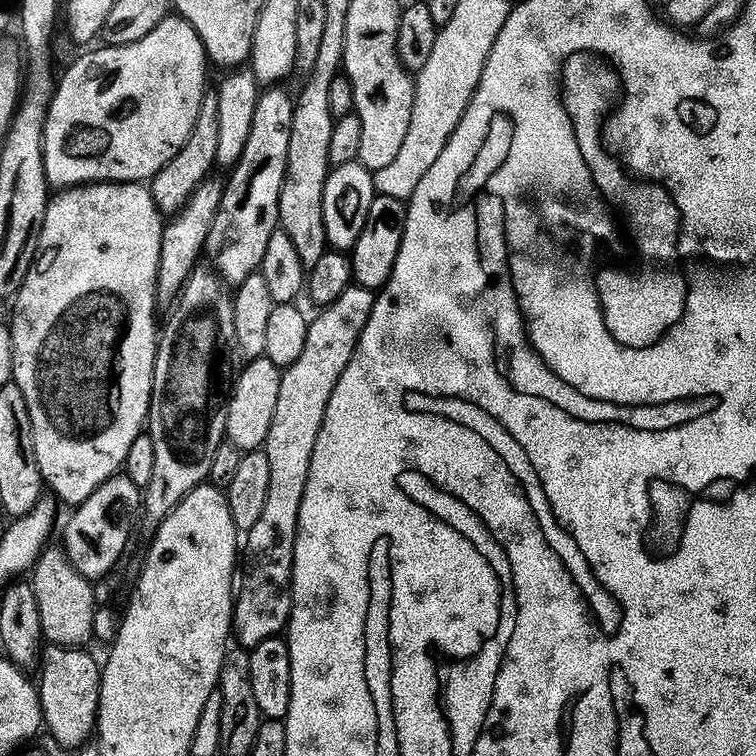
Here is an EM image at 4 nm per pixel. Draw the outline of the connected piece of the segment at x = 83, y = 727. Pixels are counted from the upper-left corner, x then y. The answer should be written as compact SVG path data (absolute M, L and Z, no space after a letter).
M45 643L38 657L40 680L38 676L38 691L40 703L46 717L46 732L56 739L55 743L65 750L75 750L89 743L96 731L96 716L100 712L100 674L101 665L83 647L67 648L61 644Z

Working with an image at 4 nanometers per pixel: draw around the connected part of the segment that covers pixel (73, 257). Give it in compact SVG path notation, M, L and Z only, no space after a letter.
M140 182L134 184L81 184L74 188L66 188L57 191L55 195L49 199L48 209L44 215L44 225L40 231L36 258L32 261L30 270L24 279L24 284L17 290L14 297L14 303L16 303L16 305L12 308L12 321L10 321L12 337L14 338L15 364L14 370L12 371L12 379L22 390L22 398L26 398L26 410L30 414L34 454L36 455L36 461L38 462L40 478L44 481L47 491L51 493L61 505L70 504L70 506L77 506L86 502L92 497L94 490L98 490L98 486L102 486L107 480L109 480L109 478L111 478L111 476L117 475L117 473L127 465L128 456L132 453L132 448L136 445L136 439L141 436L142 429L145 427L148 418L148 407L152 401L152 379L154 378L154 368L156 366L156 346L158 343L158 324L156 328L156 312L158 313L158 305L156 302L156 279L158 278L160 251L162 250L162 238L165 227L165 217L162 215L159 206L154 202L151 191Z

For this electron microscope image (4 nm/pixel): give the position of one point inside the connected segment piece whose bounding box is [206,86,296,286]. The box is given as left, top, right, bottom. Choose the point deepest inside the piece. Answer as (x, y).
(249, 214)

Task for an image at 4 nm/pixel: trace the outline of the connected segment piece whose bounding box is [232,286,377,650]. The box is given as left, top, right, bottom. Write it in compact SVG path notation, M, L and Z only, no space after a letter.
M350 286L342 290L334 302L323 305L317 311L320 313L309 319L302 354L283 369L274 422L262 449L270 462L270 494L266 494L262 518L247 529L248 541L242 544L242 575L232 609L232 632L241 649L250 650L258 646L258 642L266 642L266 638L281 635L292 617L295 542L314 442L324 421L330 394L334 394L334 386L354 354L376 297L377 293L370 288Z

